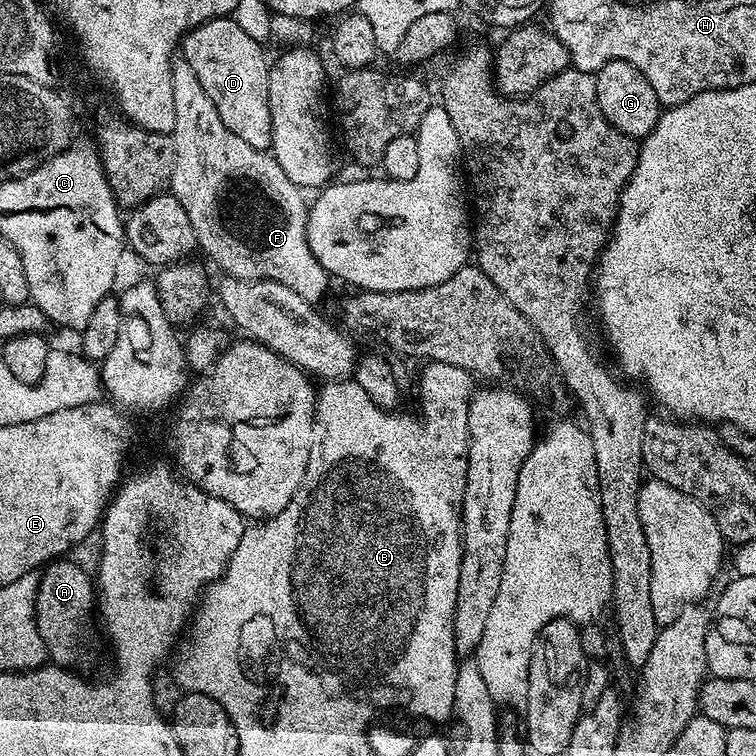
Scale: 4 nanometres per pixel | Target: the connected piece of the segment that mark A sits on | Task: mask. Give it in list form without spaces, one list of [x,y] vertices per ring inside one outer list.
[[[57,558],[45,565],[39,573],[38,591],[36,591],[36,626],[44,643],[47,659],[53,665],[69,670],[79,669],[79,664],[88,656],[88,628],[83,624],[88,611],[94,608],[94,582],[83,572],[72,558]]]

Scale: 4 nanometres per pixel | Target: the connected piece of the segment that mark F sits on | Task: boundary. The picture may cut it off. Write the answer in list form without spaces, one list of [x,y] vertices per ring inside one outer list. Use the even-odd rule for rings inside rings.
[[[173,59],[170,86],[174,90],[170,135],[176,155],[170,192],[182,202],[182,210],[186,210],[190,226],[194,226],[199,251],[204,251],[221,268],[221,273],[239,280],[282,282],[282,286],[290,286],[294,294],[302,294],[306,302],[319,305],[328,292],[330,277],[308,245],[310,204],[307,199],[304,201],[305,193],[286,178],[286,170],[278,166],[271,151],[254,150],[254,146],[242,142],[238,134],[230,134],[230,130],[222,126],[218,110],[214,110],[214,102],[210,102],[206,90],[202,90],[202,82],[198,82],[190,62]]]

